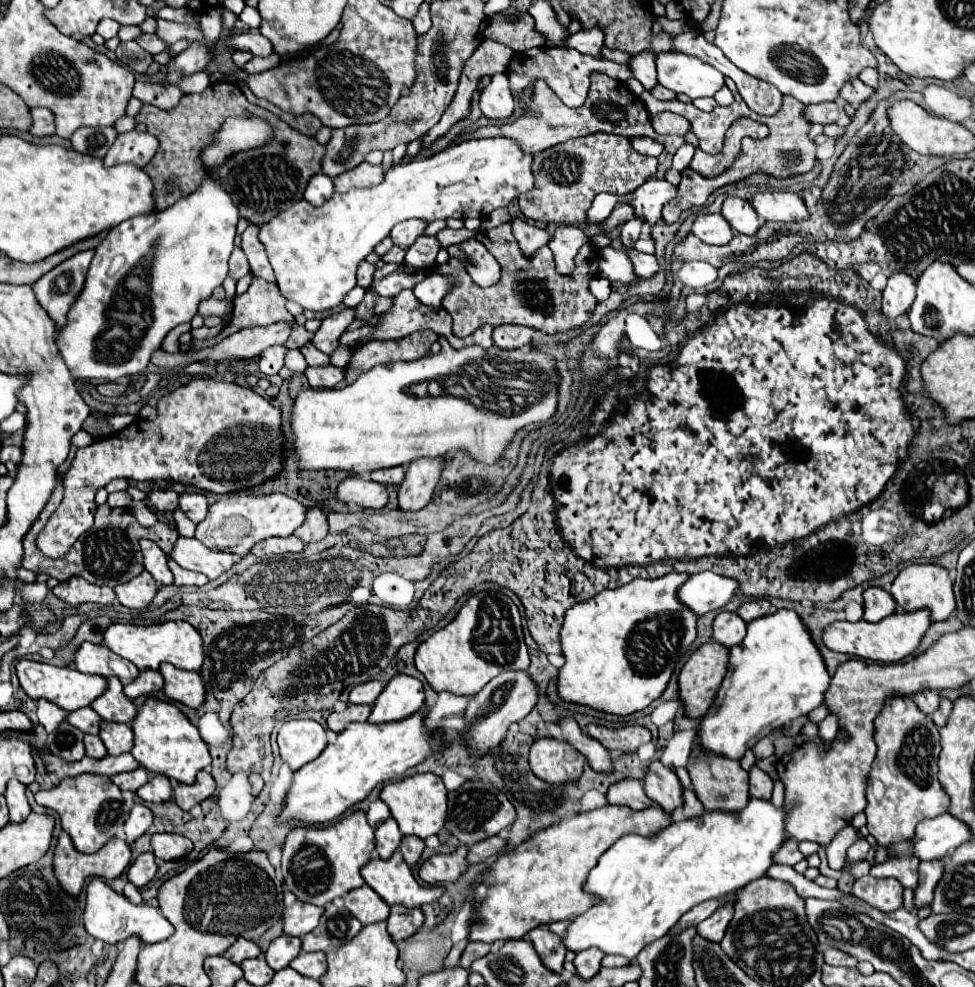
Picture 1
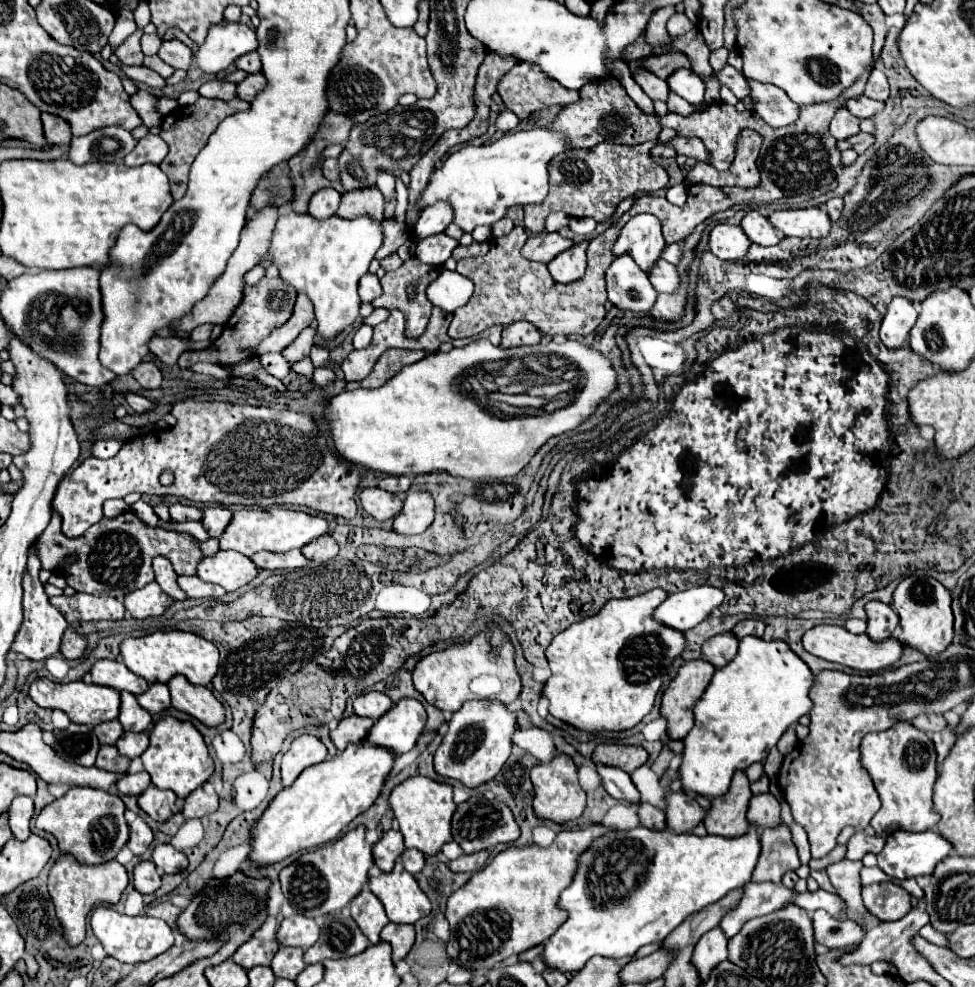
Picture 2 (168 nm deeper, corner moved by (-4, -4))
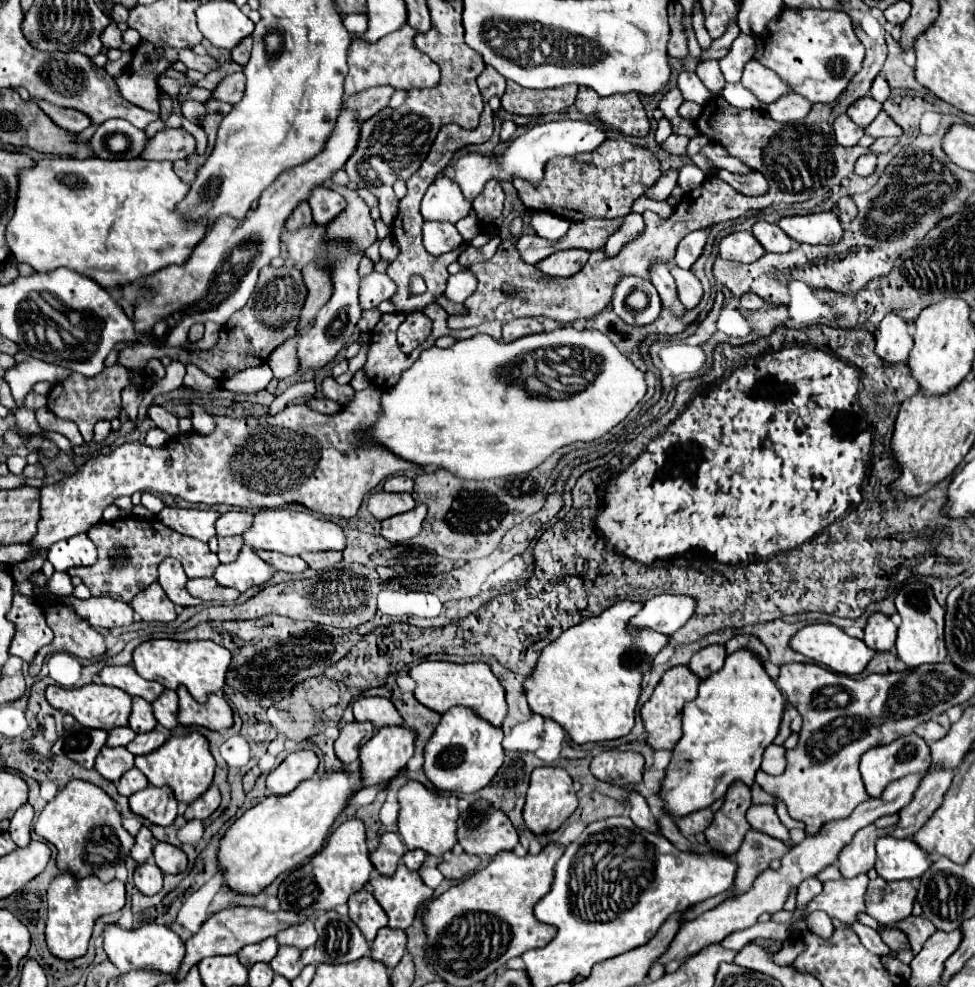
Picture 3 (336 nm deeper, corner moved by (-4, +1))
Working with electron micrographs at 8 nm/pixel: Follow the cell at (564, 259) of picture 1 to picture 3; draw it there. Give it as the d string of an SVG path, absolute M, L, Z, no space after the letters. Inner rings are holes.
M568 249L564 253L554 253L552 257L542 259L540 263L536 263L536 267L552 277L570 277L574 273L578 273L584 263L588 261L588 251L584 249Z

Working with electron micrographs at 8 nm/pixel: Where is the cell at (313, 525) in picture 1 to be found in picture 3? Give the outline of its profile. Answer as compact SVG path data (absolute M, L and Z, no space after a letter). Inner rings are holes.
M318 551L318 553L302 553L300 557L312 569L330 569L342 559L342 553L340 551Z

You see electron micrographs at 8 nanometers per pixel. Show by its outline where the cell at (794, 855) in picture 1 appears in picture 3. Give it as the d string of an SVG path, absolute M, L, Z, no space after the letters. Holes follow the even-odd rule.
M750 829L744 837L742 847L736 853L736 861L740 861L740 873L736 873L734 897L746 893L752 887L754 879L764 869L768 869L770 861L782 859L788 851L790 851L790 847L784 841L774 839L756 829Z

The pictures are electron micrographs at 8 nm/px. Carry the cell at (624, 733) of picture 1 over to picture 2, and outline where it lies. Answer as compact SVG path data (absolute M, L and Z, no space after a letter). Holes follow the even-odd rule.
M600 744L592 754L594 764L616 766L624 772L634 772L638 766L648 762L648 752L642 746L616 746L616 744Z

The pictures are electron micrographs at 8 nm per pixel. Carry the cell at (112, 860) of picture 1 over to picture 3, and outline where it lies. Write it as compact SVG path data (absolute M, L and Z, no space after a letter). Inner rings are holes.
M70 871L60 873L48 887L48 919L46 919L46 943L48 949L60 959L76 959L86 953L94 921L100 915L120 911L124 907L124 883L112 879L108 883L98 877L78 879Z

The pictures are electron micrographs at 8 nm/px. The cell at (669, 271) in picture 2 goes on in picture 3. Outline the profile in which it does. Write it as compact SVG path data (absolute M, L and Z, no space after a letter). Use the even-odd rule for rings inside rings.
M670 263L668 267L670 267L670 273L672 273L674 281L676 281L676 291L678 291L680 303L686 309L696 307L700 303L700 299L702 299L702 285L700 285L700 281L690 271L680 269L674 263Z

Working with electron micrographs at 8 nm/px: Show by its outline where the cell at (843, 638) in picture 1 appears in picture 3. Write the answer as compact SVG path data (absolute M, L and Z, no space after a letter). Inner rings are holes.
M812 623L812 625L802 627L792 637L792 649L814 659L816 663L824 663L826 667L830 667L836 673L846 673L846 675L862 673L864 667L870 663L870 659L876 655L876 651L870 649L864 641L846 635L840 627L836 627L832 623Z

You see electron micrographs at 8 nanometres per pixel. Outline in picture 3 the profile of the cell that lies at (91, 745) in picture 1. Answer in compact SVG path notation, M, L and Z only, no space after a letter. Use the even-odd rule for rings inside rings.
M104 747L96 757L96 771L112 783L116 783L132 767L134 755L126 747Z

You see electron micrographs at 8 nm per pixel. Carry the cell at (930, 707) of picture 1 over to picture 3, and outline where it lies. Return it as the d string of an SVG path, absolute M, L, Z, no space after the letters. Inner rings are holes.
M924 721L924 723L918 725L914 731L916 731L922 739L926 739L928 743L938 741L938 739L942 739L942 737L946 735L946 729L944 729L940 723L936 723L936 721Z

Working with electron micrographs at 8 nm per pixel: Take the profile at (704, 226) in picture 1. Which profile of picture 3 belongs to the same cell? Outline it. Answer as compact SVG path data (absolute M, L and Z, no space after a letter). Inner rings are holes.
M734 231L734 233L720 239L718 255L722 259L730 259L730 261L752 263L764 255L764 247L754 239L752 233Z

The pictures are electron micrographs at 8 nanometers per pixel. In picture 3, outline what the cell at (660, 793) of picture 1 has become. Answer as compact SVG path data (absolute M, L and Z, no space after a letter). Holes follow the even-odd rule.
M700 809L700 811L688 813L684 817L678 817L676 825L684 837L690 837L690 835L704 831L712 823L712 817L714 817L714 813L710 809Z

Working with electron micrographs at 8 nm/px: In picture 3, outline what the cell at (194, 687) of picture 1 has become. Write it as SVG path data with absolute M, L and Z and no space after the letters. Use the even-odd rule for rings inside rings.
M178 687L178 721L182 725L202 725L212 731L228 729L232 721L232 709L228 701L218 695L210 693L206 703L198 703L194 697L190 697L186 687Z

